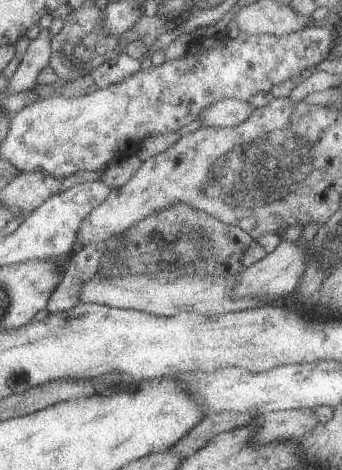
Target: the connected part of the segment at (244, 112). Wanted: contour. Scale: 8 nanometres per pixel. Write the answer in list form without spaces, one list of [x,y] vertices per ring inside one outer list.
[[[235,98],[217,101],[213,105],[207,105],[201,113],[199,119],[206,126],[227,127],[239,125],[251,115],[253,107],[247,101],[241,101]]]

